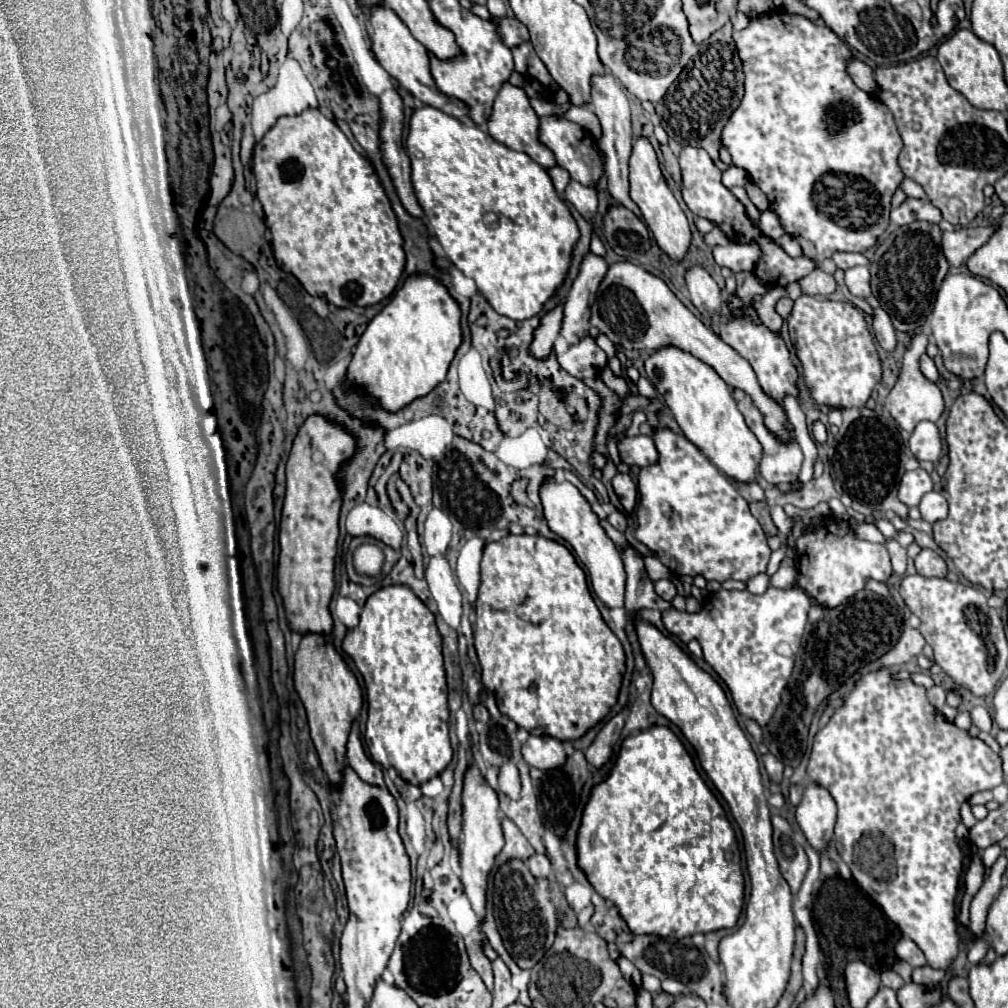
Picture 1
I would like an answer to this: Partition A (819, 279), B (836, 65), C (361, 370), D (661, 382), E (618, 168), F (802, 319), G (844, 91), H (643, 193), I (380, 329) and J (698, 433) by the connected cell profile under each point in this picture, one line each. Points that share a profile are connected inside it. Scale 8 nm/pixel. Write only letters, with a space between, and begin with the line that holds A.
A
B G
C I
D J
E
F
H

